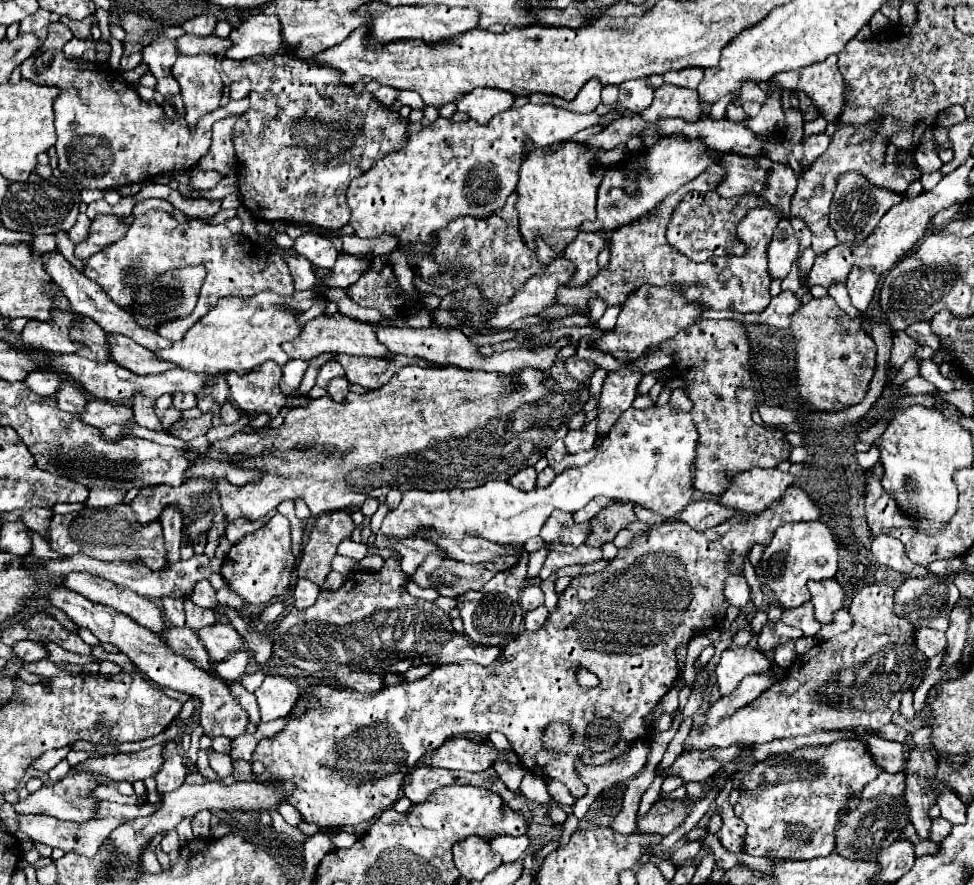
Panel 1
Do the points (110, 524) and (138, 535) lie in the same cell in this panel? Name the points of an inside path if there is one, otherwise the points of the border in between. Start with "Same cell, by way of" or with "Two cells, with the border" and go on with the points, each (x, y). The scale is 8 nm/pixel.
Same cell, by way of (124, 530)

